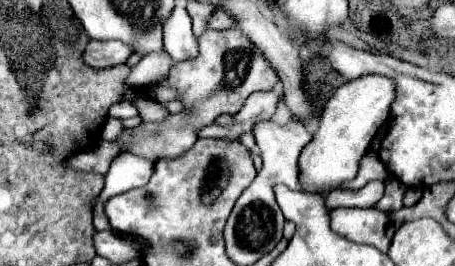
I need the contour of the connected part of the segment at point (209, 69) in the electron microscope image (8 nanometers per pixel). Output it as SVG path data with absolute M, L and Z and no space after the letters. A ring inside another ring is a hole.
M239 28L233 30L205 30L199 38L199 56L187 62L173 64L167 82L181 92L181 100L185 104L185 110L181 114L171 114L167 122L161 124L145 124L141 122L137 128L125 130L117 142L127 146L127 152L139 154L149 160L159 158L177 158L183 152L187 152L195 140L197 130L203 126L213 124L213 120L221 114L237 114L243 108L243 102L259 90L271 90L279 76L275 74L275 68L239 34ZM227 62L233 62L233 70L237 70L237 76L233 78L233 84L227 82Z

